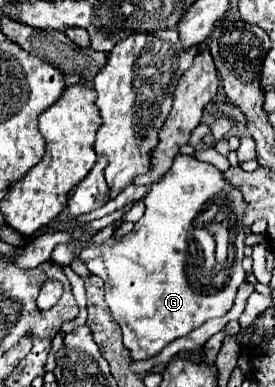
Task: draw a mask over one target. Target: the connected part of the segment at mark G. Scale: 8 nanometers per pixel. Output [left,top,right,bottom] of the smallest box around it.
[51,155,245,361]

